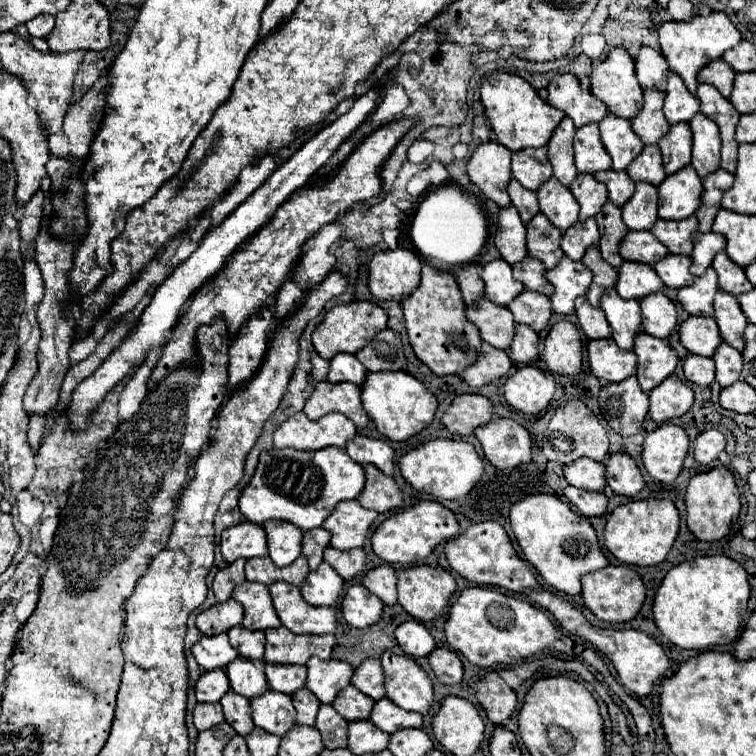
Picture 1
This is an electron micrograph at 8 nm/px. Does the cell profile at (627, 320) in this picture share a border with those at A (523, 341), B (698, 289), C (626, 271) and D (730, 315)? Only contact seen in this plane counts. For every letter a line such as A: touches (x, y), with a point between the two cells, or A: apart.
A: apart
B: apart
C: touches (624, 297)
D: apart

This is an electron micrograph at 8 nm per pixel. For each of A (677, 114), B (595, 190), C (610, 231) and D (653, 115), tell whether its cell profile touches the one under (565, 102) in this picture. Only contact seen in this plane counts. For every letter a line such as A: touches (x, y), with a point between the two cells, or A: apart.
A: apart
B: apart
C: apart
D: apart

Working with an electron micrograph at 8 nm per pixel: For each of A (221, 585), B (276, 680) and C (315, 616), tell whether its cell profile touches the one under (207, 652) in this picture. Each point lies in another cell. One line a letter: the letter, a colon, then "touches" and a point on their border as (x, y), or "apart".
A: apart
B: apart
C: apart

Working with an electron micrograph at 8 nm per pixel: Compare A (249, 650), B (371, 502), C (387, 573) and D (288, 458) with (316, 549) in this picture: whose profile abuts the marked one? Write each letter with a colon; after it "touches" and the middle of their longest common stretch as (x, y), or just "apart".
A: apart
B: apart
C: apart
D: touches (312, 528)

